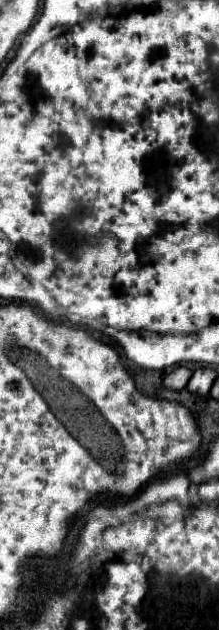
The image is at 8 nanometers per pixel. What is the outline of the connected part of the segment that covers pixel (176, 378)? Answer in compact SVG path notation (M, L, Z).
M177 367L175 371L171 371L171 373L165 377L163 385L165 385L167 389L181 391L181 389L185 389L185 387L187 387L189 377L191 377L191 371L189 371L187 367Z

